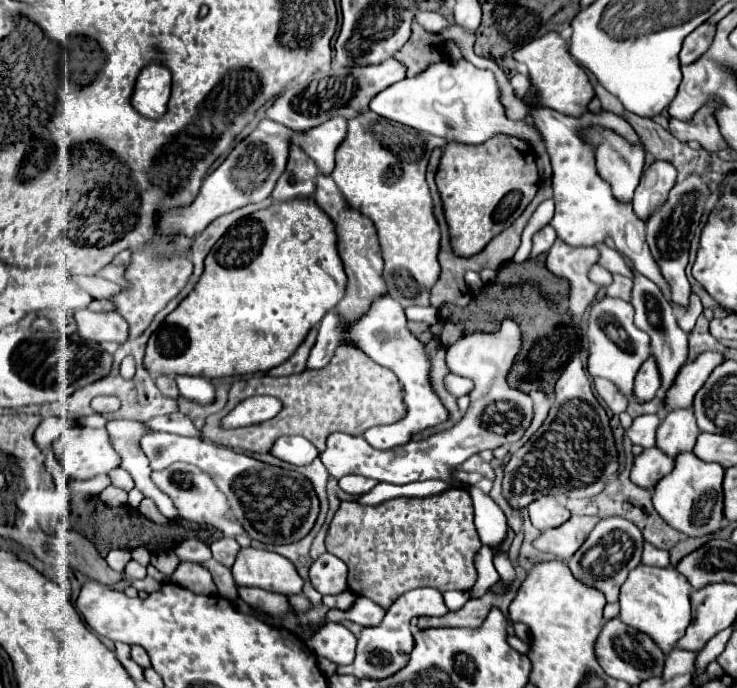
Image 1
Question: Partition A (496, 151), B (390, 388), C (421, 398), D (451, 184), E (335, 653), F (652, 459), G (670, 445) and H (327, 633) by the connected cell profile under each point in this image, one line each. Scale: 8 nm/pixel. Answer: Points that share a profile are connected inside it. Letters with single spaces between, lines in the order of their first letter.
A D
B
C
E H
F
G

